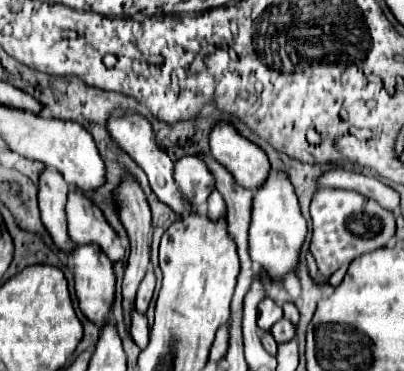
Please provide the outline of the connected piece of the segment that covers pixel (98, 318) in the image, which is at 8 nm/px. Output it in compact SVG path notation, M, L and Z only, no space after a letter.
M99 247L71 249L71 261L75 271L75 293L81 311L99 327L107 323L111 303L115 299L115 273L113 263L99 251Z

